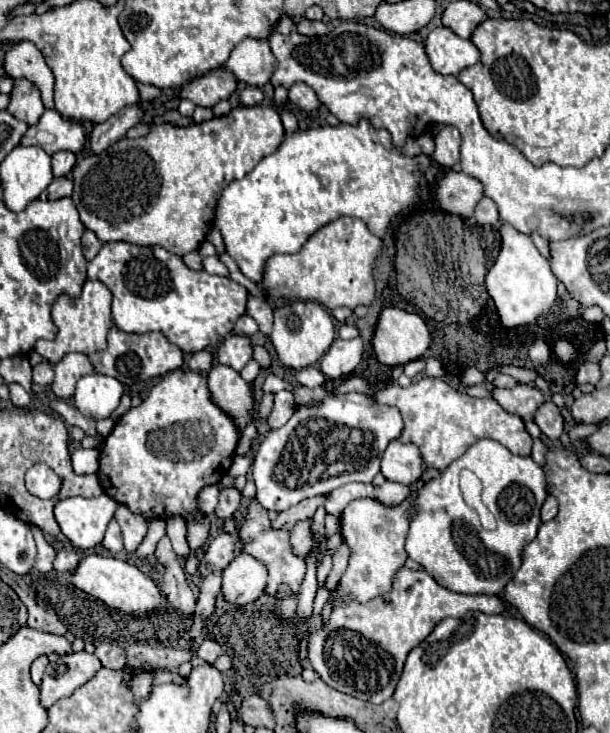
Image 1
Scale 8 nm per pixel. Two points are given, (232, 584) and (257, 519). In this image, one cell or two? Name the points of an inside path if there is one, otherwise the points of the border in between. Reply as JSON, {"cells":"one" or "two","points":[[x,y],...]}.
{"cells":"two","points":[[240,552],[251,554],[255,559],[266,564],[268,579],[263,595]]}

